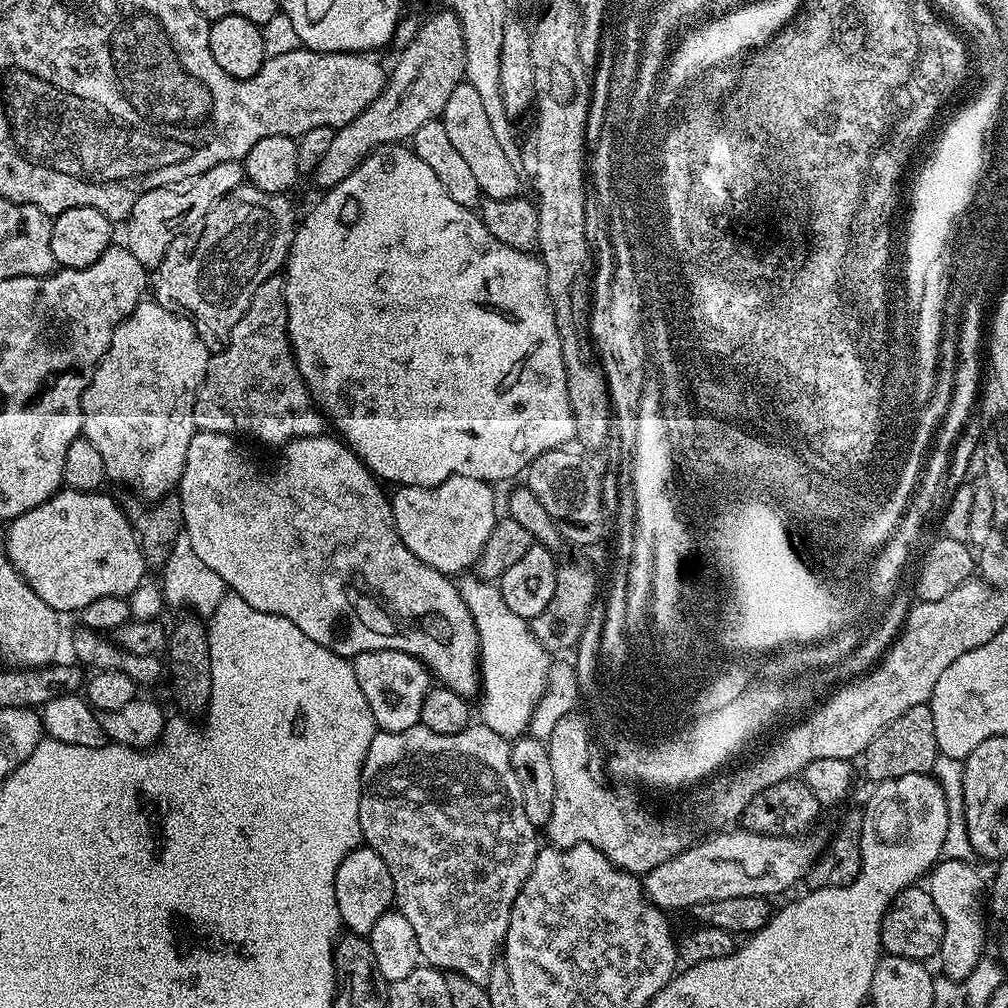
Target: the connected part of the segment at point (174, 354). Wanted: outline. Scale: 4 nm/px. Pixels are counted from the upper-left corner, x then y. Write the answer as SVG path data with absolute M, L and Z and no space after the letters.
M154 298L141 300L140 305L118 326L118 330L114 330L114 338L94 370L90 386L86 386L86 390L82 394L82 426L84 427L82 436L83 439L94 442L94 446L98 446L98 454L102 454L102 462L106 462L106 474L109 481L121 480L128 487L125 489L131 490L141 500L149 502L160 500L177 491L186 466L186 450L190 450L190 438L198 431L192 411L196 405L196 391L200 389L200 384L204 380L209 359L209 350L202 342L200 335L196 333L196 327L177 312L166 310L166 306L162 306Z

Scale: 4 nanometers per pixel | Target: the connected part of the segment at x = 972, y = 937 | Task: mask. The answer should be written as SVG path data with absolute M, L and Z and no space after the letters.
M941 859L926 880L930 898L942 914L944 937L938 953L943 975L964 980L980 963L984 952L984 912L986 916L986 876L964 860Z

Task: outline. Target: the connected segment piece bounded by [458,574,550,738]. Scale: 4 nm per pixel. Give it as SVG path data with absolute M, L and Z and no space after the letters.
M468 574L459 581L460 597L474 618L476 634L480 637L480 683L482 695L479 719L494 734L519 738L528 731L535 707L547 690L550 654L534 638L529 621L524 620L502 598L495 583Z

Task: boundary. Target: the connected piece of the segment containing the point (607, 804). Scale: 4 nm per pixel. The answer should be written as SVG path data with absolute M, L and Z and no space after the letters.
M572 710L562 717L546 742L556 791L554 810L546 825L548 836L552 839L549 841L558 848L589 844L604 853L610 863L633 874L647 874L662 866L662 862L672 860L691 848L694 837L690 821L655 816L634 797L615 792L615 787L609 786L599 776L600 781L592 773L592 744L588 741L590 724L577 712Z

